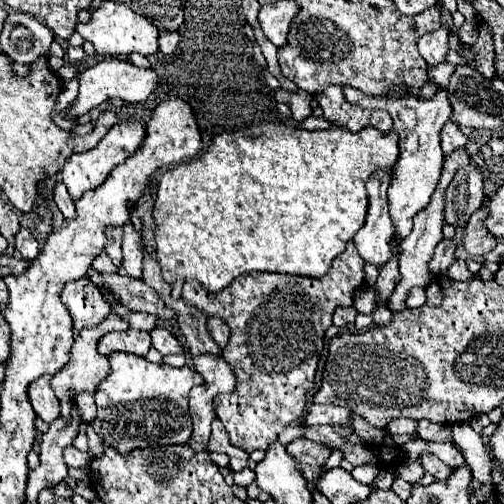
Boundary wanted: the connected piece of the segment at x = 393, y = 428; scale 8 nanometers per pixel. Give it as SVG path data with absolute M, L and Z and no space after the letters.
M393 419L387 425L387 431L391 431L393 435L417 435L417 423L413 419Z

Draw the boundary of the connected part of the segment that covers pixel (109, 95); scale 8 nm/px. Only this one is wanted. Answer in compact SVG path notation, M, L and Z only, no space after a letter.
M103 59L101 63L89 67L87 71L83 71L79 75L79 95L73 101L67 117L81 117L83 113L91 111L93 107L97 107L109 99L123 99L125 103L147 101L147 97L155 91L157 81L159 81L159 77L153 69L135 67L135 65L131 65L127 61L119 61L119 59Z

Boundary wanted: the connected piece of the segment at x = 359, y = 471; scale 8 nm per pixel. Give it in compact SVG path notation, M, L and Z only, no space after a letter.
M373 463L373 465L357 465L357 467L353 467L351 475L353 475L357 481L369 485L369 483L373 483L373 479L379 475L381 469L383 469L381 463Z

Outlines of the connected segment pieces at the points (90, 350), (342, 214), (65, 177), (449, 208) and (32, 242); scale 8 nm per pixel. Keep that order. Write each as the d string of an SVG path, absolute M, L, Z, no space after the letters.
M111 313L103 323L79 331L79 335L75 337L73 347L71 347L71 359L69 359L69 363L65 363L65 367L63 367L59 373L55 373L53 379L51 379L51 387L53 387L55 395L57 395L59 401L61 401L61 415L63 415L63 419L71 419L71 411L75 409L75 401L71 401L71 395L67 395L67 391L75 391L75 399L77 399L77 395L83 393L83 391L95 393L95 391L99 389L99 383L101 383L101 381L107 377L107 373L109 373L109 361L107 361L107 357L103 357L103 355L97 353L97 341L99 341L105 333L109 333L109 331L125 331L125 329L129 329L129 325L127 325L119 315L113 315L113 313Z
M259 125L259 127L247 127L247 129L238 129L233 133L223 133L213 139L213 145L193 163L183 163L171 171L167 171L159 185L157 185L157 199L155 199L155 209L153 217L157 223L155 229L155 247L157 247L157 261L163 269L163 279L167 283L175 283L177 277L183 279L195 279L201 283L203 289L215 293L225 289L233 279L239 275L247 275L253 271L267 271L267 273L289 273L289 275L303 275L303 277L323 277L331 261L345 251L347 243L355 237L355 233L363 227L365 217L367 217L367 207L369 207L369 195L365 189L367 179L377 171L387 171L395 165L395 159L399 159L399 135L395 131L379 131L375 127L365 127L359 133L351 133L345 129L325 129L325 131L307 131L291 125Z
M125 119L123 123L111 127L109 133L97 143L97 147L71 155L61 169L61 181L65 183L71 199L77 201L85 191L97 189L113 171L113 167L117 167L119 163L123 163L127 157L131 157L137 151L139 143L143 143L143 135L145 135L145 123L141 119Z
M473 163L463 165L447 187L445 195L445 223L463 227L471 213L481 207L485 199L485 179Z
M21 227L19 233L15 235L15 249L23 255L23 259L29 259L29 261L39 255L39 243L27 227Z

